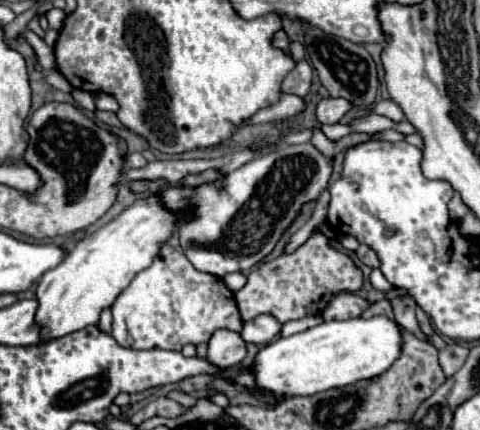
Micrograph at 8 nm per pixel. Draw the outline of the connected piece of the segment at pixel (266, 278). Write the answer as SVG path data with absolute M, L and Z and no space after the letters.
M312 230L310 238L296 252L282 254L280 258L258 266L246 278L246 284L234 292L240 316L244 320L252 320L260 314L270 314L280 324L316 316L336 294L358 292L364 284L362 270L354 264L354 260L332 248L330 240L320 230Z

